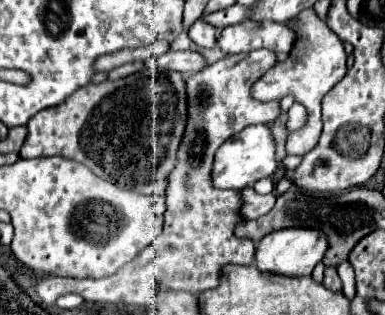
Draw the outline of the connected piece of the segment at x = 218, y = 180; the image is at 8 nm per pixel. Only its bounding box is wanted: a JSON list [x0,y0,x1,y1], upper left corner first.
[212,125,278,189]

